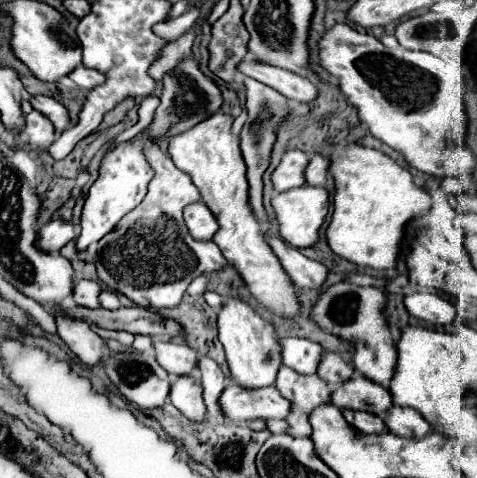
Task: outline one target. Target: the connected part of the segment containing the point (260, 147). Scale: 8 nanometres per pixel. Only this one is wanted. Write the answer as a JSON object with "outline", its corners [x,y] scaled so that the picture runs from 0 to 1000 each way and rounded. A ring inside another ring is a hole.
{"outline":[[[509,163],[509,176],[518,184],[518,255],[505,272],[505,318],[518,343],[518,377],[522,377],[522,406],[526,406],[526,431],[535,439],[535,448],[556,460],[556,444],[551,444],[551,360],[564,347],[564,326],[568,326],[568,310],[577,297],[577,264],[593,251],[593,243],[602,238],[602,205],[589,201],[585,192],[577,192],[572,184],[530,167],[530,163]]]}

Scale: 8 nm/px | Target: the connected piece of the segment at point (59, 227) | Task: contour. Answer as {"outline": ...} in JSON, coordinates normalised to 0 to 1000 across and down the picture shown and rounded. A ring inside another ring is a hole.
{"outline":[[[107,460],[103,469],[86,473],[78,481],[78,502],[73,502],[73,519],[99,531],[124,531],[124,523],[149,506],[161,494],[161,485],[153,481],[149,464],[136,460]]]}

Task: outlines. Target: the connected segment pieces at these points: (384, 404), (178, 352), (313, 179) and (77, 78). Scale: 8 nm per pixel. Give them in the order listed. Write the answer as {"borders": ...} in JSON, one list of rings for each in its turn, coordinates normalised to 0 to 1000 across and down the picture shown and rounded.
{"borders":[[[[761,787],[732,791],[715,812],[694,824],[694,845],[706,854],[765,858],[786,870],[803,870],[824,845],[820,824],[799,803],[786,803]]],[[[367,711],[329,715],[325,736],[329,757],[358,782],[358,791],[400,787],[413,774],[413,736],[392,720],[375,720]]],[[[660,322],[639,351],[639,377],[648,389],[677,389],[681,368],[686,368],[686,331],[673,322]]],[[[170,134],[166,142],[157,142],[157,151],[149,151],[145,163],[149,163],[157,176],[166,176],[166,180],[174,180],[174,184],[182,184],[182,188],[195,188],[199,180],[208,180],[208,176],[216,176],[216,172],[224,167],[224,159],[220,159],[216,151],[195,146],[195,142],[178,142],[174,134]]]]}

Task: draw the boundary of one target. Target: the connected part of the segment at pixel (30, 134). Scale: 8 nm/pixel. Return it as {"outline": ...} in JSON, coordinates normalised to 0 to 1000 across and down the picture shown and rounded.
{"outline":[[[73,230],[52,243],[52,264],[44,280],[52,285],[61,305],[82,310],[82,314],[94,314],[115,297],[115,268],[107,251],[99,251],[90,238]]]}

